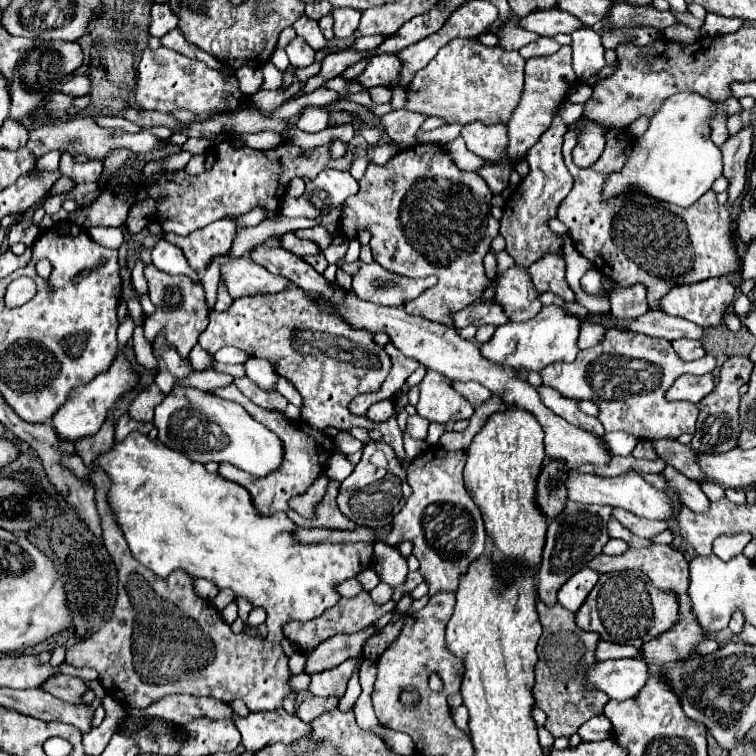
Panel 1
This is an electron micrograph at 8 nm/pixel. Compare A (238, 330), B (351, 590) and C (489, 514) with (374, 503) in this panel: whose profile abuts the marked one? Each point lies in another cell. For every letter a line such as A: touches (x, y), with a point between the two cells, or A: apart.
A: touches (393, 450)
B: apart
C: apart

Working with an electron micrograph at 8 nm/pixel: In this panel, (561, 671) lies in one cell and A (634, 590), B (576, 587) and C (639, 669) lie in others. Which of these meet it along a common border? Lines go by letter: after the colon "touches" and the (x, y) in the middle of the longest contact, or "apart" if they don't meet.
A: touches (586, 630)
B: touches (566, 608)
C: touches (595, 689)

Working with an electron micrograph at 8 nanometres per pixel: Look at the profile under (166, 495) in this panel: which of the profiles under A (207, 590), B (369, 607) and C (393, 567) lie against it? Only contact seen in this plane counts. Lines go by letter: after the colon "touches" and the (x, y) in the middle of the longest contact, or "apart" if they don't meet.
A: touches (208, 580)
B: touches (309, 619)
C: touches (372, 554)

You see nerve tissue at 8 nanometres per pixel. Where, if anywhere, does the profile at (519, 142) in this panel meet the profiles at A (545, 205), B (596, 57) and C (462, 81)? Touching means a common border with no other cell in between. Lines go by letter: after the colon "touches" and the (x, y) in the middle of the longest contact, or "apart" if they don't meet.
A: touches (543, 133)
B: touches (571, 64)
C: touches (521, 92)

